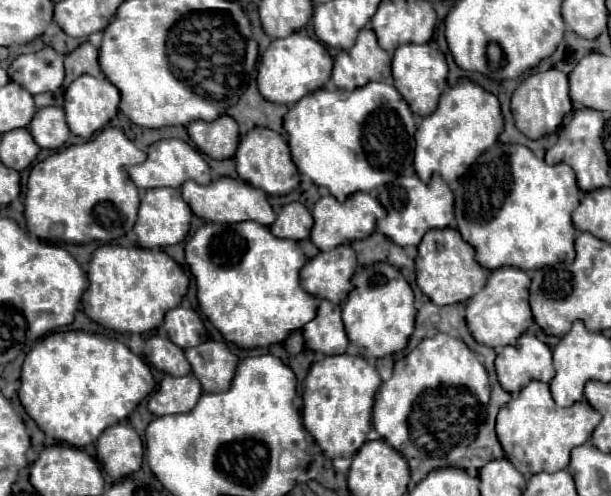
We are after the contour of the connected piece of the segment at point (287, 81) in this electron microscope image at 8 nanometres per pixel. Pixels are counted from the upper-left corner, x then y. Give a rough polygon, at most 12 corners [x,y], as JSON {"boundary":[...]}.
{"boundary":[[292,33],[260,57],[266,101],[292,105],[322,89],[332,57],[320,41]]}

